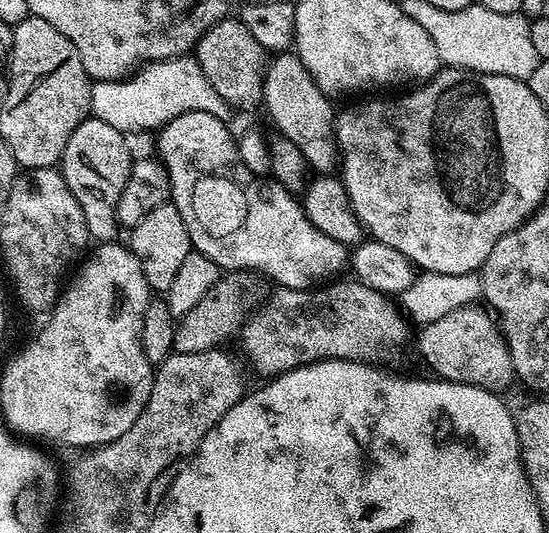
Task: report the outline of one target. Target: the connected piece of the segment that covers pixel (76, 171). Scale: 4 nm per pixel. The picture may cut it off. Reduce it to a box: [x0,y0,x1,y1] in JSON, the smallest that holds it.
[60,118,132,242]

